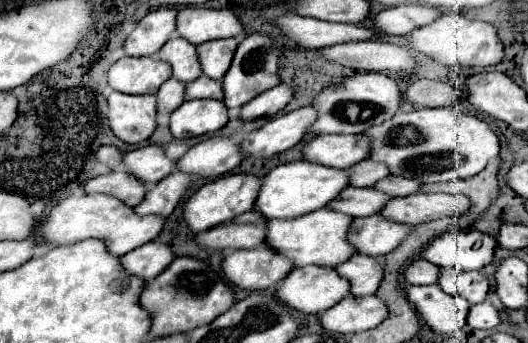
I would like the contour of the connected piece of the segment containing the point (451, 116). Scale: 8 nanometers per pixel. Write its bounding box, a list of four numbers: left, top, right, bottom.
[366,107,500,183]

